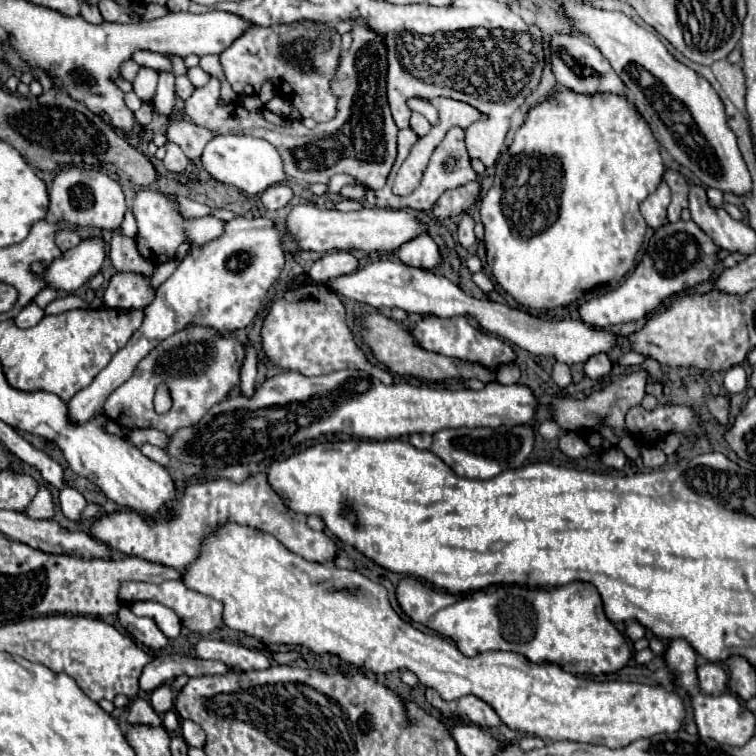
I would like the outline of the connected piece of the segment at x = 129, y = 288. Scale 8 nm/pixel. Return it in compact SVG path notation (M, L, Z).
M117 273L111 277L105 289L105 305L113 309L143 309L155 297L155 289L149 285L149 277L139 273Z

